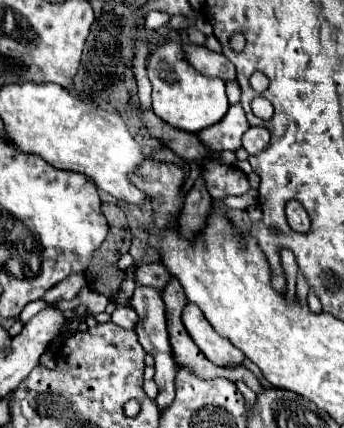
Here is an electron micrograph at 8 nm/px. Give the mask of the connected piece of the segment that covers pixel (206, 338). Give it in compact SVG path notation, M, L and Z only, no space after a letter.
M188 303L182 313L182 321L192 337L192 341L200 347L200 351L218 367L232 367L240 365L246 357L240 349L236 349L228 339L220 337L214 327L206 321L202 311Z

